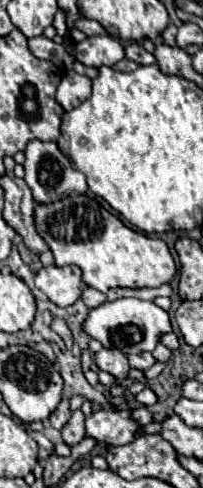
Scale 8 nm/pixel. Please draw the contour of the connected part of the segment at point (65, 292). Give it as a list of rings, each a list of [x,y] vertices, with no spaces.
[[[77,265],[41,267],[35,277],[35,287],[41,289],[55,305],[69,307],[81,299],[83,293],[81,269]]]

